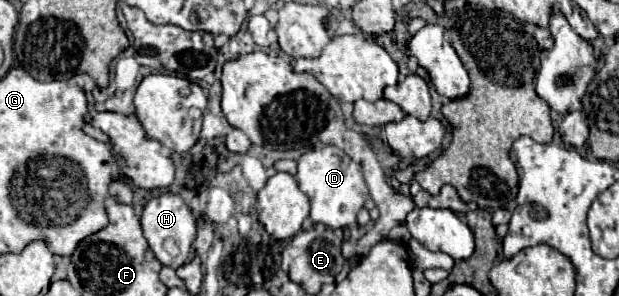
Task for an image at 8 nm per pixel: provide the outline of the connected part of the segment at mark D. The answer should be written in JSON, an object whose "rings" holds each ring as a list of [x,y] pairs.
{"rings":[[[331,144],[305,152],[299,158],[299,172],[295,174],[295,180],[311,200],[311,220],[333,230],[355,224],[363,202],[369,198],[369,188],[363,180],[361,164],[353,162],[343,150]]]}

